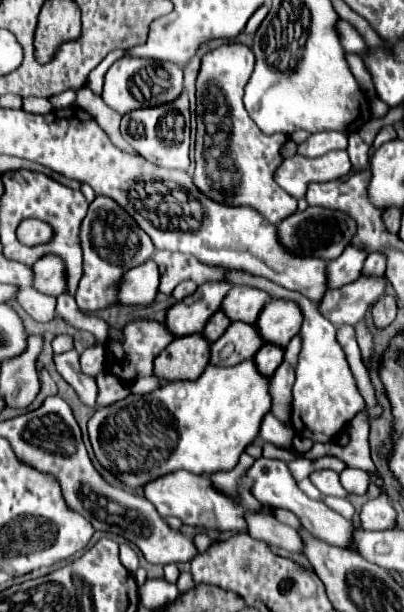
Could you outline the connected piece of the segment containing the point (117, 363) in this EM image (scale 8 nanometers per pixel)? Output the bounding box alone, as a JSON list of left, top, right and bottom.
[106,321,174,383]

